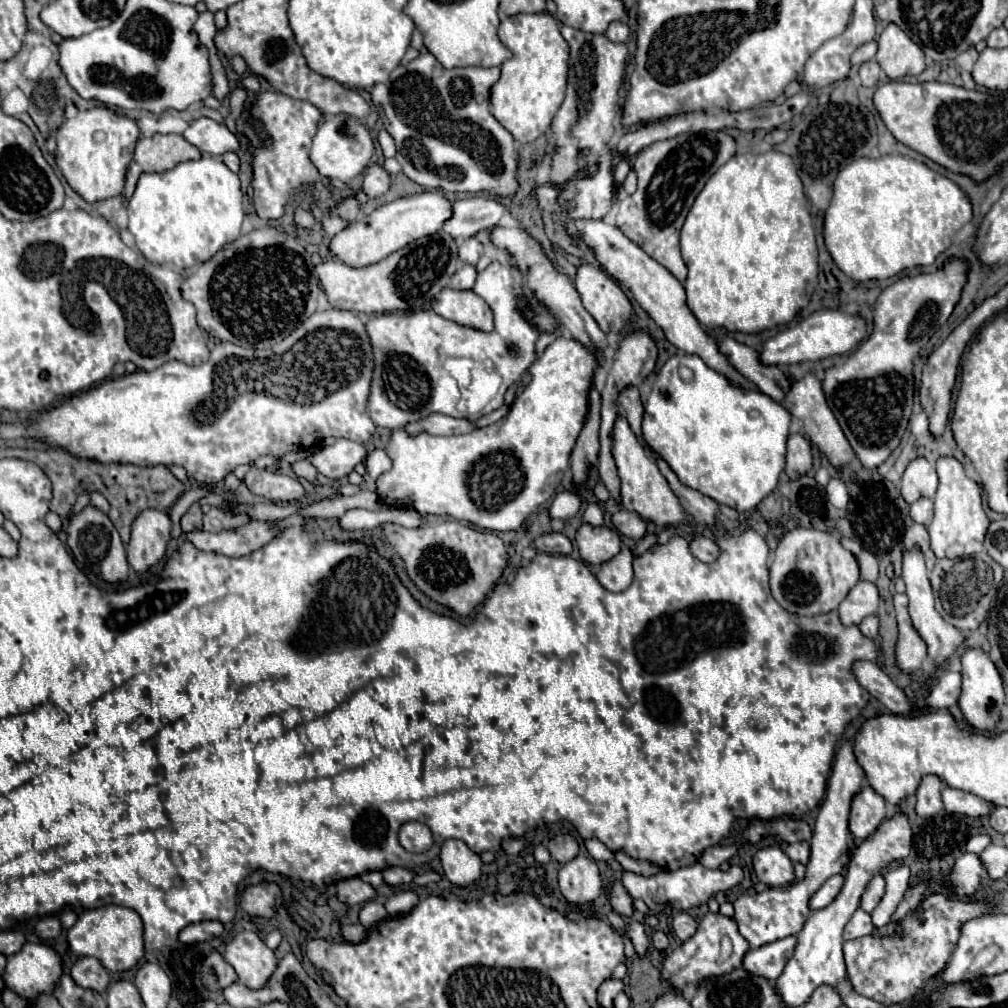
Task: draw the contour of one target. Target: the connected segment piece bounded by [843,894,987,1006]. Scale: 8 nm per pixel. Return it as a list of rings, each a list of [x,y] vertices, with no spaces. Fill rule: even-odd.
[[[931,894],[921,902],[921,912],[927,918],[925,922],[919,922],[915,912],[909,912],[901,920],[903,936],[897,938],[861,936],[857,940],[847,940],[843,944],[847,974],[853,988],[859,994],[867,998],[875,998],[883,1006],[891,1006],[911,998],[917,990],[925,986],[927,978],[937,976],[945,968],[951,952],[955,950],[961,924],[965,920],[983,916],[987,908],[985,902]]]

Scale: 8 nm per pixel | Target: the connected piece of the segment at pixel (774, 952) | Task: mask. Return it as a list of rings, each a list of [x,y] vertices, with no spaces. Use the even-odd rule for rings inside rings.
[[[787,936],[783,940],[749,950],[743,958],[743,968],[747,972],[751,972],[753,976],[777,980],[787,964],[787,960],[793,956],[795,942],[797,942],[797,936]]]

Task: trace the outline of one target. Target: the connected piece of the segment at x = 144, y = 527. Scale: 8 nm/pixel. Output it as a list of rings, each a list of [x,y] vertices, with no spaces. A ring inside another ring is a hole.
[[[145,508],[131,526],[127,558],[135,572],[145,572],[165,558],[165,546],[171,538],[171,520],[165,512]]]

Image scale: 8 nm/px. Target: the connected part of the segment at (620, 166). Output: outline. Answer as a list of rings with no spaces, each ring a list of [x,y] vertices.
[[[619,160],[613,168],[613,180],[615,180],[615,186],[621,188],[623,186],[623,180],[627,178],[629,174],[629,162],[627,160]]]

